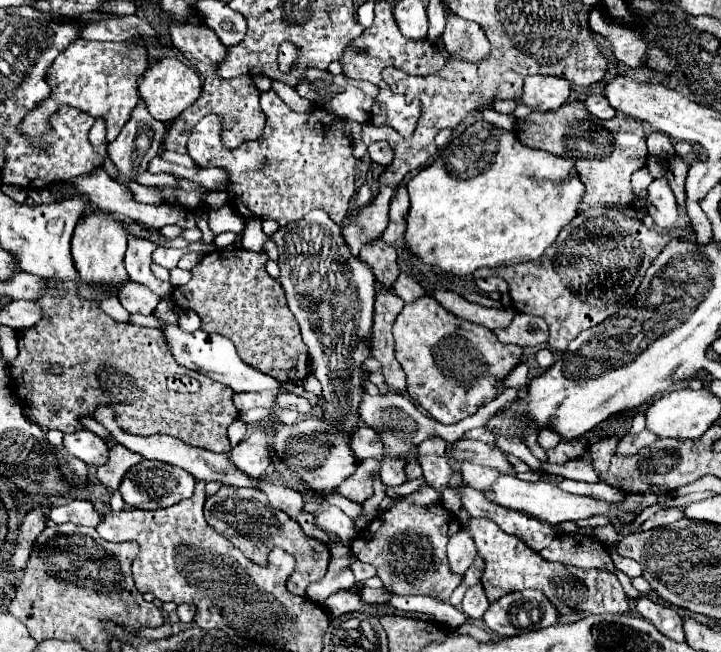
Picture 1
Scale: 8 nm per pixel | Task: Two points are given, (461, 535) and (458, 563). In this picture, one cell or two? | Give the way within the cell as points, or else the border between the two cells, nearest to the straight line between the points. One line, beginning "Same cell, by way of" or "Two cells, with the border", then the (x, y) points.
Same cell, by way of (463, 563)

